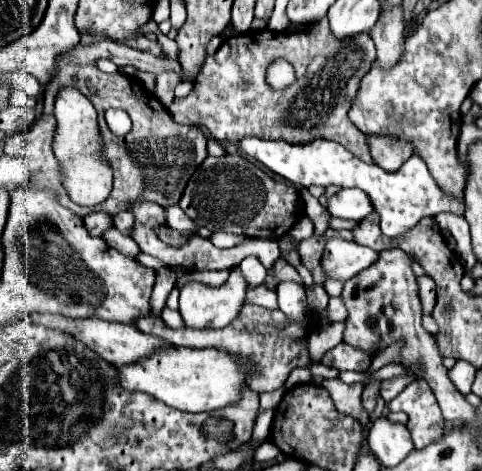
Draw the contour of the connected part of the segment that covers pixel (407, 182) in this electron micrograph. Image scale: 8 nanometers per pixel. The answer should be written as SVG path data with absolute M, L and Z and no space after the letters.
M246 136L242 140L234 140L232 144L240 154L246 154L248 158L262 162L274 174L286 178L292 184L300 184L304 188L330 186L330 184L340 188L360 188L362 192L366 192L374 212L378 212L380 216L382 234L390 238L404 236L424 216L436 216L440 212L452 212L458 216L464 214L464 196L456 198L452 194L442 192L442 188L438 188L436 180L428 172L425 162L422 162L422 158L418 156L410 156L396 172L384 172L376 164L364 164L346 148L330 140L314 140L314 142L308 142L306 146L304 144L300 146L300 144L272 142L272 140Z

